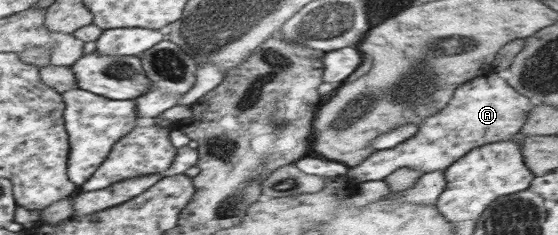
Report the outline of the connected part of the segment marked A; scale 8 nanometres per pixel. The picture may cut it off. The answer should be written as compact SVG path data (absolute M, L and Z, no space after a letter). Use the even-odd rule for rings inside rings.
M496 71L467 81L454 93L454 99L447 107L422 121L419 130L410 139L393 149L375 150L360 163L349 167L346 176L362 183L386 179L400 168L416 169L423 174L444 171L471 149L496 141L508 141L518 135L535 107L531 98L517 91Z

